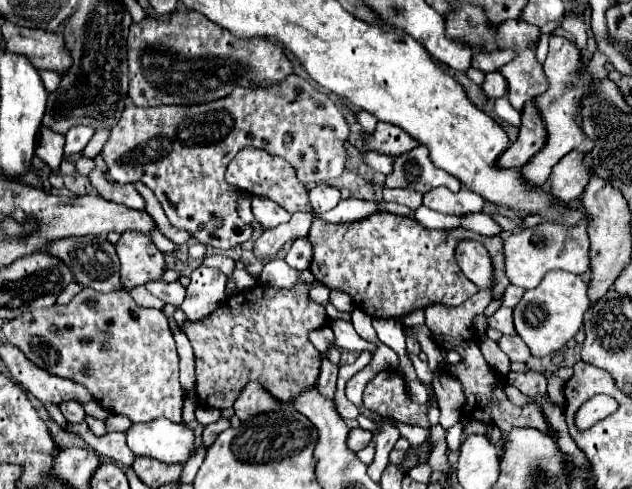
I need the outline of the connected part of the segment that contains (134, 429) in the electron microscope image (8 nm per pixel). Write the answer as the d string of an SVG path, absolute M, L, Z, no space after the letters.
M156 418L148 424L132 424L128 448L136 456L150 456L168 464L184 464L194 450L194 434L186 424Z

